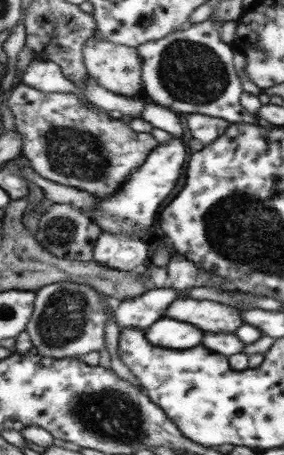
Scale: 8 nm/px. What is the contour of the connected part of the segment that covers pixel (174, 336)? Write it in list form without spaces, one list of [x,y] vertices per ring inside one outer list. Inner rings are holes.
[[[163,317],[148,329],[149,341],[161,348],[186,350],[203,345],[205,332],[197,325]]]

